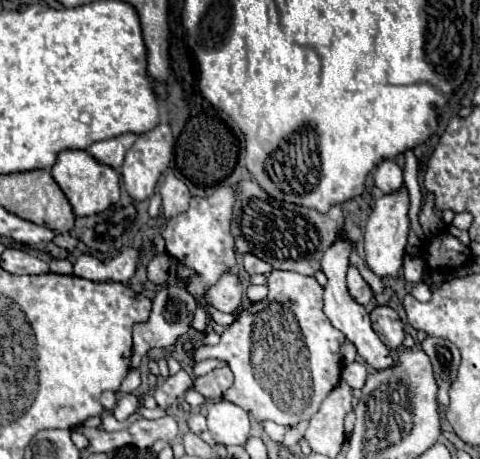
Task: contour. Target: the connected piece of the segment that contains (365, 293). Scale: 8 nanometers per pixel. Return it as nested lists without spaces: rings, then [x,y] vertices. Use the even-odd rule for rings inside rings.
[[[356,265],[348,267],[348,291],[350,295],[360,303],[360,305],[368,305],[372,301],[372,289],[370,285],[364,281],[364,277],[360,275]]]

